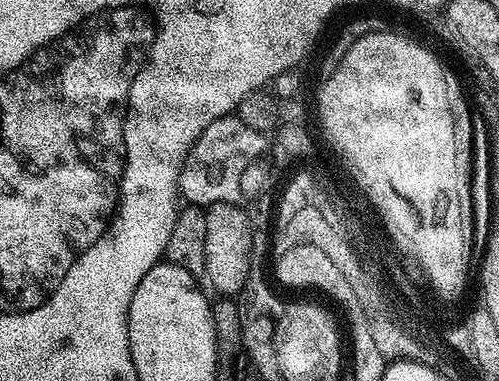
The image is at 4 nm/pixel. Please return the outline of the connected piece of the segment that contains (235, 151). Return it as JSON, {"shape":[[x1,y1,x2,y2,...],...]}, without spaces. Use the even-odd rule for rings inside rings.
{"shape":[[235,113,224,115,211,121,211,125,207,125,207,129,199,133,183,161,177,182,180,198,186,204,193,199,202,202,212,199,231,202,237,198,237,175,241,174,241,166,252,158,252,154,260,151,262,144,260,136,254,138,248,128,241,127,242,123]]}

